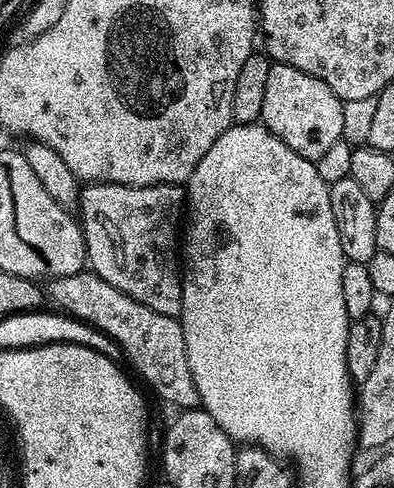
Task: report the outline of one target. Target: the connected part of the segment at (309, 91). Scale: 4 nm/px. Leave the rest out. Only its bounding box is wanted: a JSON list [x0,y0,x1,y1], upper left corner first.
[261,63,342,160]

